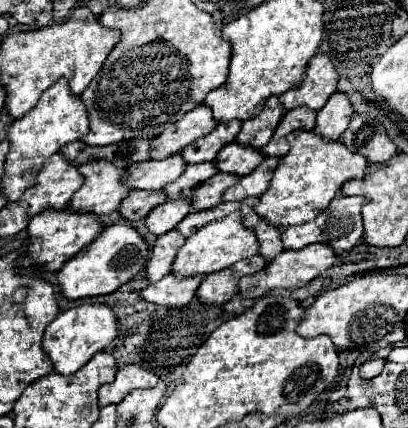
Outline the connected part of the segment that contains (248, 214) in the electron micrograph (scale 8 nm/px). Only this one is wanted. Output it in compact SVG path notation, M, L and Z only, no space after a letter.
M248 197L242 201L242 207L240 207L240 215L242 215L242 221L244 221L244 227L246 229L252 229L258 237L258 243L260 243L260 249L258 249L258 255L262 255L264 259L274 259L280 251L282 251L282 241L280 241L280 229L278 227L272 227L268 221L260 219L252 207L256 205L256 197Z

